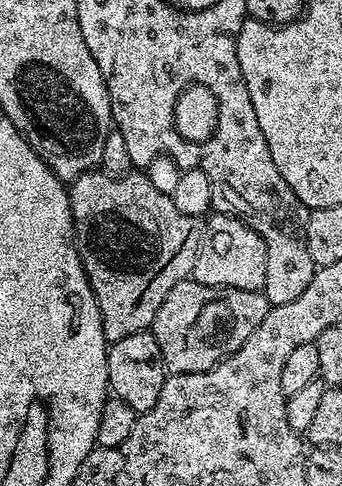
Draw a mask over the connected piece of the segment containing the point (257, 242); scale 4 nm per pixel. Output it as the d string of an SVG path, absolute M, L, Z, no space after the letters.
M213 212L211 216L204 221L204 234L198 243L191 280L226 289L263 290L266 283L266 243L262 243L259 233L235 215Z

